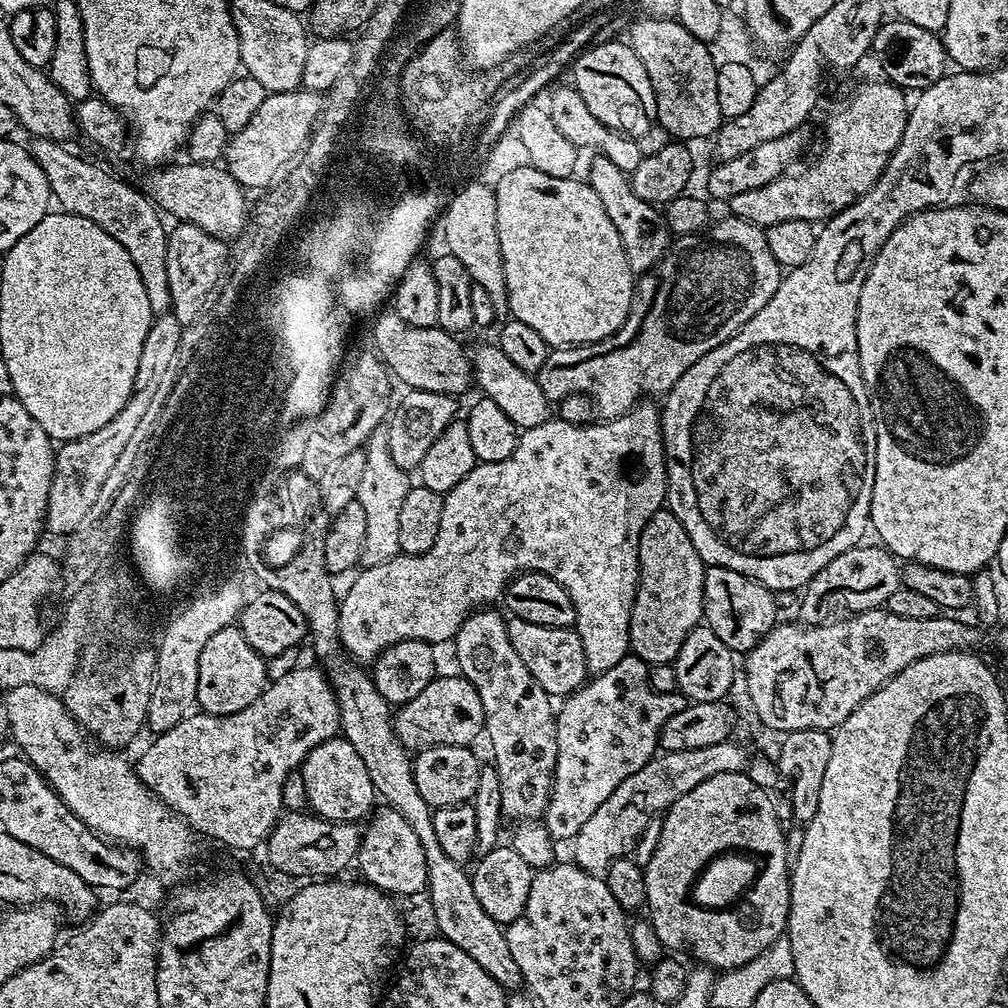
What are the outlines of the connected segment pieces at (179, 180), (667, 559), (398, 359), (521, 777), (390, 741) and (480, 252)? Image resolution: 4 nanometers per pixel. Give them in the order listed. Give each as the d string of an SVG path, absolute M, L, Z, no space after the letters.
M165 163L163 166L153 167L144 176L142 191L161 213L173 216L173 221L193 224L202 230L206 230L211 236L216 236L219 240L232 242L240 232L248 226L250 200L247 200L246 189L233 178L227 167L219 163L193 163L186 164Z
M667 510L656 512L640 535L640 582L636 586L636 597L630 614L630 648L645 664L670 664L682 649L683 640L704 615L705 561L698 558L698 550L686 538L686 530L678 518Z
M395 310L381 311L375 317L372 340L375 351L384 362L385 368L397 381L401 380L408 390L433 392L447 396L463 397L462 394L474 384L472 362L469 353L459 344L451 332L435 328L415 328L402 320Z
M496 610L469 612L462 626L456 631L454 647L456 647L456 664L460 667L457 669L459 675L466 677L476 687L478 698L482 698L483 735L486 740L488 736L497 778L501 782L503 815L508 820L514 820L513 822L539 821L544 815L552 793L554 766L558 756L554 700L546 690L542 690L542 686L538 686L534 674L526 670L526 662L518 658L518 650L514 650L514 645L510 643L508 620L492 611Z
M307 539L303 550L288 564L274 573L275 589L283 589L299 610L308 624L310 640L321 671L327 677L339 706L340 729L343 739L348 740L354 750L361 755L370 780L374 783L377 795L384 802L402 814L414 829L426 854L428 876L427 895L430 894L430 908L439 930L437 932L460 950L470 955L474 962L490 974L505 991L514 992L523 987L523 980L513 954L505 929L486 914L474 892L471 875L467 869L443 853L438 838L435 837L433 809L422 798L414 782L411 755L404 744L397 738L392 724L392 706L382 698L371 675L357 661L349 658L340 641L338 620L338 596L334 594L332 576L324 567L323 539Z
M468 184L456 197L447 201L442 213L444 222L444 240L448 243L447 251L470 274L473 284L487 290L494 301L497 317L504 318L508 311L508 287L502 262L502 246L498 242L498 206L496 194L491 187L484 184Z

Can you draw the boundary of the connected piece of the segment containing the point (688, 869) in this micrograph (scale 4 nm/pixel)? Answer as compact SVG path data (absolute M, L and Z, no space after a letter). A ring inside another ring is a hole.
M743 771L722 773L708 778L700 785L694 787L689 793L682 794L680 798L667 808L667 811L663 813L661 819L661 837L658 838L657 849L654 850L654 856L651 858L647 867L643 869L645 876L645 898L647 915L650 917L654 930L658 934L658 938L664 943L665 949L672 950L672 948L684 948L688 947L694 955L697 956L701 965L707 966L713 970L727 970L729 968L737 968L742 966L746 962L750 962L754 958L758 958L758 954L762 954L762 950L772 947L772 943L776 941L780 936L785 935L788 926L788 911L790 910L790 890L792 889L790 883L790 848L788 852L788 844L784 841L784 832L780 829L780 820L776 817L776 808L772 805L772 800L767 791L761 788L760 785L752 781ZM730 860L736 860L736 864L742 864L742 872L766 872L766 894L752 894L750 898L750 906L742 906L742 912L738 912L738 916L742 920L726 920L726 924L730 926L728 930L730 932L720 932L720 930L726 930L726 924L718 922L718 920L706 920L706 912L708 916L728 916L730 910L724 910L724 906L720 906L720 890L714 890L716 886L716 870L698 870L698 868L718 868L718 872L728 874L728 862Z

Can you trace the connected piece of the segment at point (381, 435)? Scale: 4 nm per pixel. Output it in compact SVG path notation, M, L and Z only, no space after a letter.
M387 427L375 428L366 445L366 470L362 473L362 486L358 486L356 499L362 510L366 510L366 544L362 546L360 564L364 568L378 566L387 560L401 555L398 540L399 519L402 502L413 488L413 481L408 481L409 473L390 458L390 434Z

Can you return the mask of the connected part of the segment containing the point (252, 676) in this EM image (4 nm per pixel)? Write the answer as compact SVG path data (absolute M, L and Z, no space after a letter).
M229 626L218 630L202 646L202 658L198 662L198 694L196 702L201 713L209 716L229 716L254 702L268 687L270 675L265 657L260 656L246 642L239 627Z

